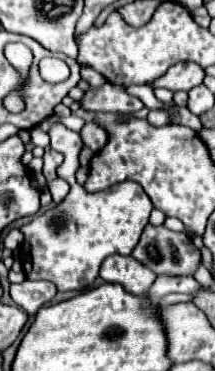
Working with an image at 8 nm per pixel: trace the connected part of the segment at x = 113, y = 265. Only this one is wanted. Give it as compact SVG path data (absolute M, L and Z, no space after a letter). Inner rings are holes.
M113 254L109 258L103 260L99 276L105 282L117 282L123 284L127 292L131 294L145 294L149 292L151 284L155 282L157 274L149 272L149 268L145 268L141 262L133 260L133 256L121 256L121 254Z

